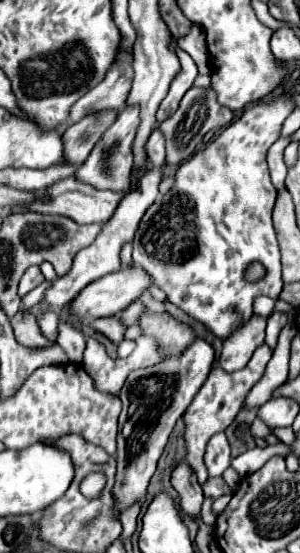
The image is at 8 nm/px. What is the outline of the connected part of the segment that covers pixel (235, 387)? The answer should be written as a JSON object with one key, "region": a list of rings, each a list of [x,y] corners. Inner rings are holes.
{"region":[[[260,345],[252,359],[248,361],[248,365],[240,371],[234,371],[234,373],[226,373],[222,371],[220,367],[212,367],[212,371],[208,373],[208,379],[206,383],[202,385],[202,389],[196,393],[194,401],[192,401],[192,407],[186,409],[184,413],[184,445],[186,445],[186,455],[184,455],[184,461],[190,465],[190,469],[196,473],[198,481],[204,483],[208,479],[208,471],[204,467],[204,449],[206,449],[206,443],[210,441],[210,437],[214,433],[220,433],[224,431],[232,421],[234,417],[238,415],[238,411],[242,409],[242,403],[244,403],[244,397],[246,393],[254,387],[254,383],[258,383],[258,379],[264,375],[264,369],[266,369],[266,363],[270,361],[272,357],[272,351],[266,347],[266,345]]]}

